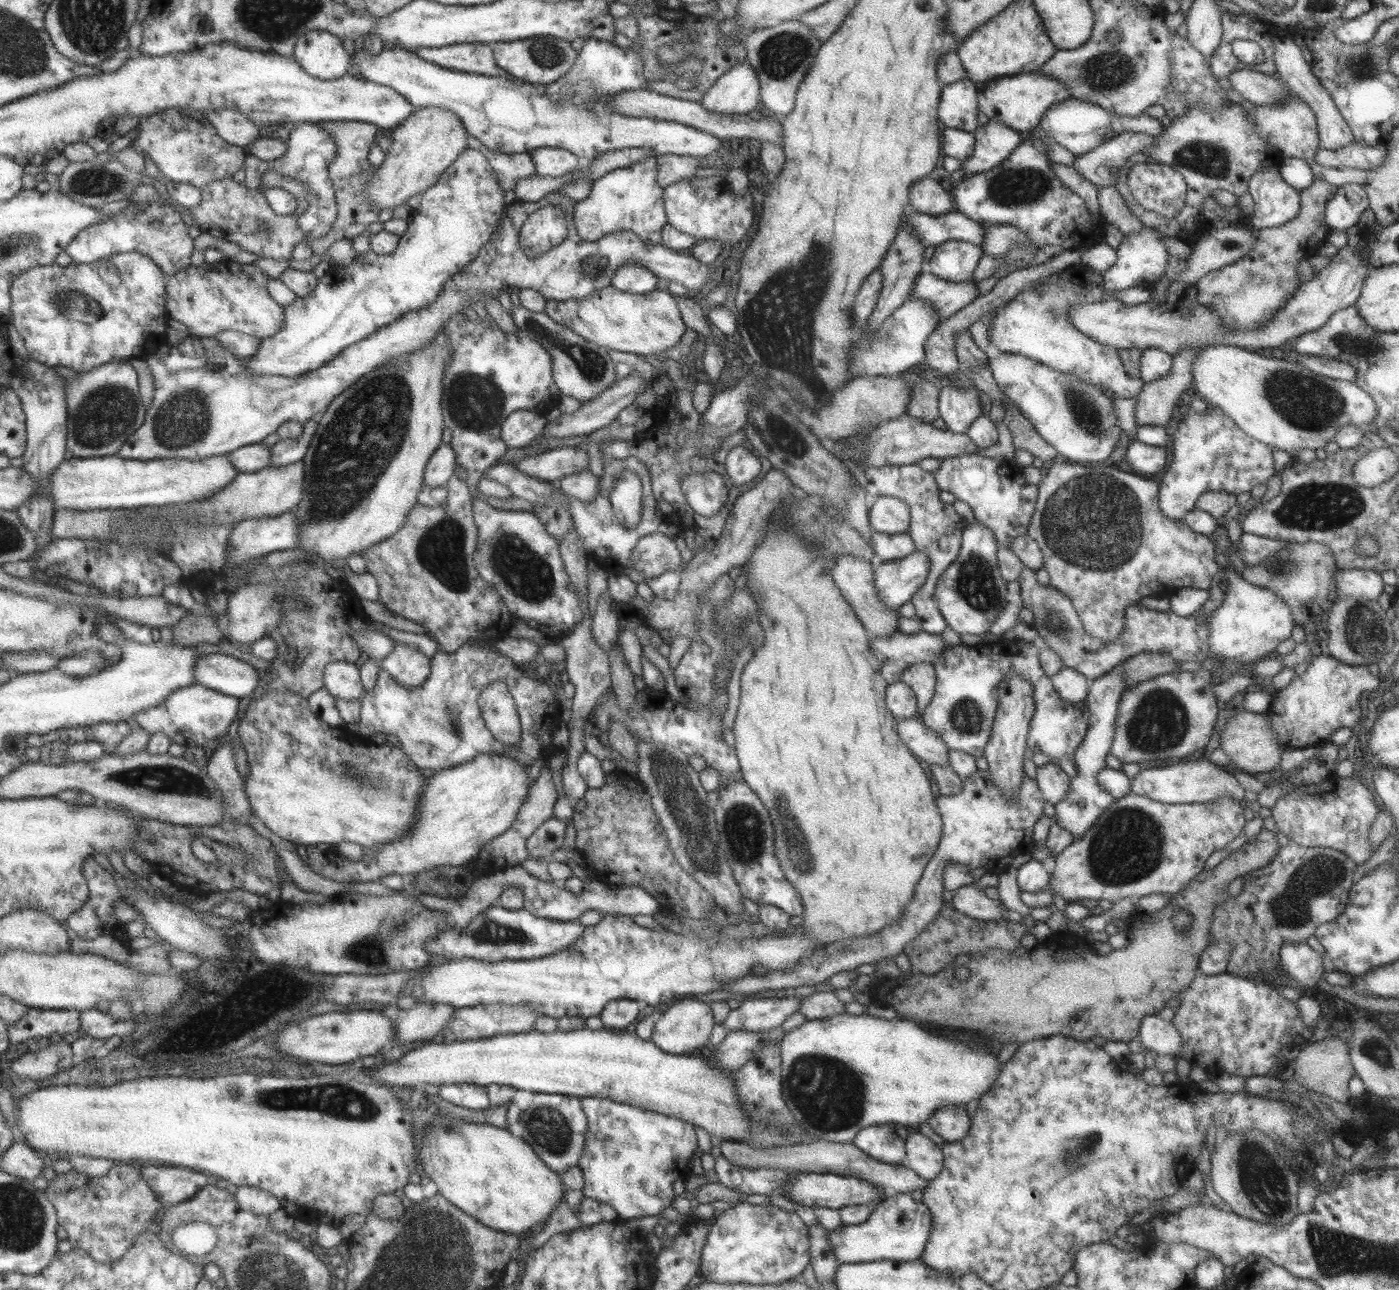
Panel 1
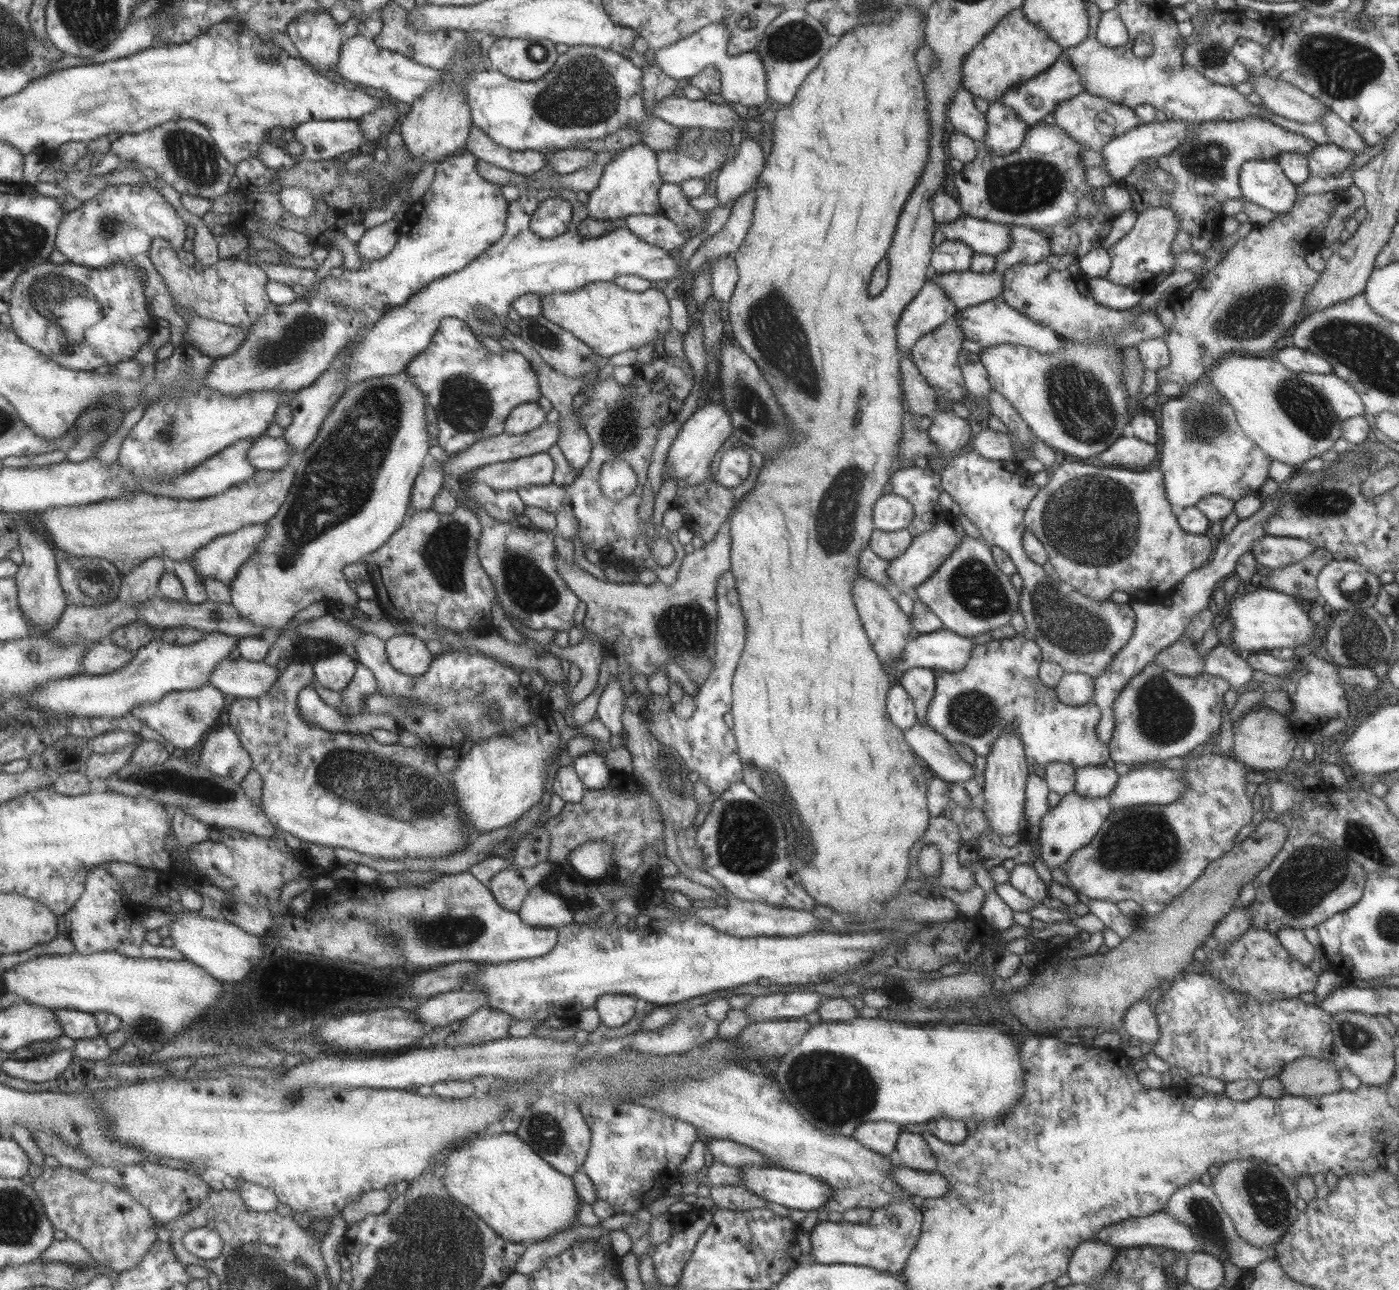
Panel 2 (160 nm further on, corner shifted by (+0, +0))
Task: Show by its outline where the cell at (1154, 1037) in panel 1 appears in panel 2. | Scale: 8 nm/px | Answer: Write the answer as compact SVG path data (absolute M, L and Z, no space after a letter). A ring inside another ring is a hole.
M1139 1000L1135 1002L1125 1014L1120 1024L1121 1030L1129 1036L1135 1036L1142 1042L1153 1044L1158 1037L1157 1020L1154 1010L1151 1010L1147 1002Z

